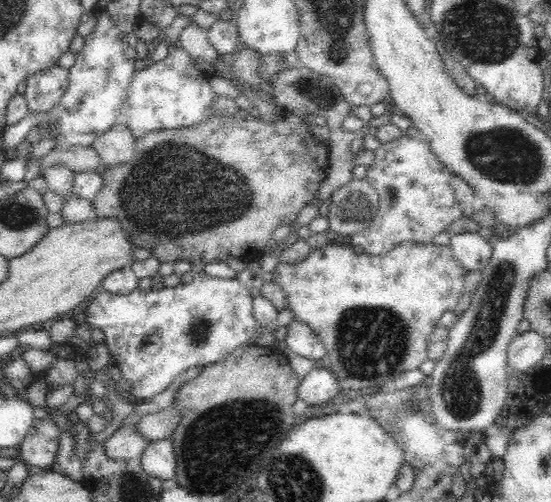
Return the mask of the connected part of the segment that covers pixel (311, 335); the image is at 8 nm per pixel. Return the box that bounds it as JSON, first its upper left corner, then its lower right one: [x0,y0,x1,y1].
[284,319,326,360]

